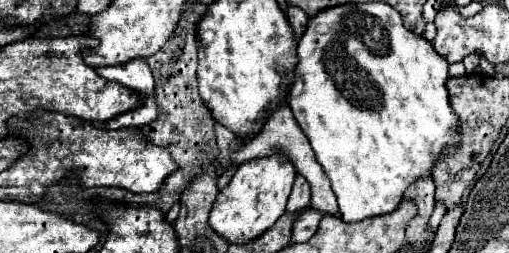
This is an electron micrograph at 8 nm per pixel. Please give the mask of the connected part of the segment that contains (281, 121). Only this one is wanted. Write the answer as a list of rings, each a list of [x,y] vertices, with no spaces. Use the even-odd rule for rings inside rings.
[[[280,101],[280,105],[272,111],[272,115],[268,117],[268,123],[262,127],[262,131],[258,135],[254,135],[252,139],[246,141],[244,149],[240,149],[238,153],[232,155],[232,161],[234,163],[244,163],[244,161],[250,161],[254,157],[266,157],[270,153],[284,153],[290,157],[290,161],[294,163],[296,171],[300,175],[304,175],[312,187],[312,199],[310,199],[310,207],[322,211],[322,213],[338,213],[338,205],[336,205],[336,197],[332,193],[332,187],[330,187],[330,181],[324,173],[324,169],[318,165],[316,157],[314,157],[314,151],[306,139],[306,135],[302,133],[300,125],[296,123],[294,115],[292,115],[292,109],[288,107],[286,101]]]

